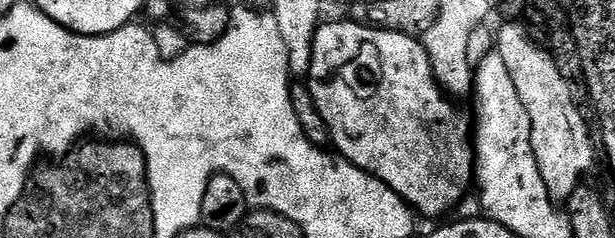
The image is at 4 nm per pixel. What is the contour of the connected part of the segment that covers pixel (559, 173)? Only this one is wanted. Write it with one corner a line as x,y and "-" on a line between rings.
523,23
504,24
495,33
495,51
506,62
506,68
510,72
511,81
517,86
518,97
530,114
531,145
534,150
534,158
538,162
538,174
542,174
542,182
546,182
546,190
551,194
553,201
567,202
574,190
585,183
586,178
592,172
596,164
596,152
598,156
598,144
594,139
594,132
588,129
584,121
581,105
576,104
570,96
566,81
558,72
554,58
547,48
538,47
528,35
528,29

